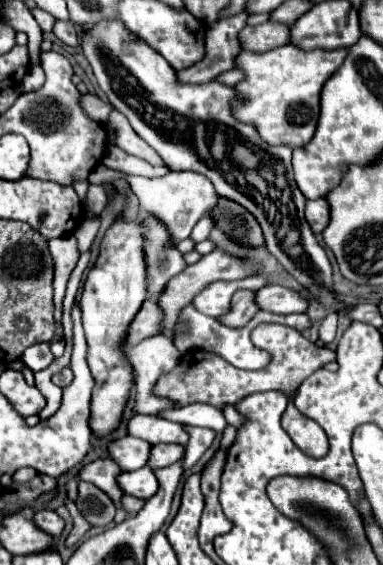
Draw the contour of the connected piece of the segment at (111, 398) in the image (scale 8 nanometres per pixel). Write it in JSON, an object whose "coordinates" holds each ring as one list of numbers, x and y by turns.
{"coordinates":[[115,220,99,246,99,256,95,260,95,266,87,274,81,298,83,328,87,338,87,364,91,376,95,378,91,394,89,428,97,438,109,436,119,428,123,410,129,400,129,392,135,384,135,370,129,364,123,346,127,340,129,324,139,312,143,300,145,300,145,258,141,226,137,226,137,222]]}

